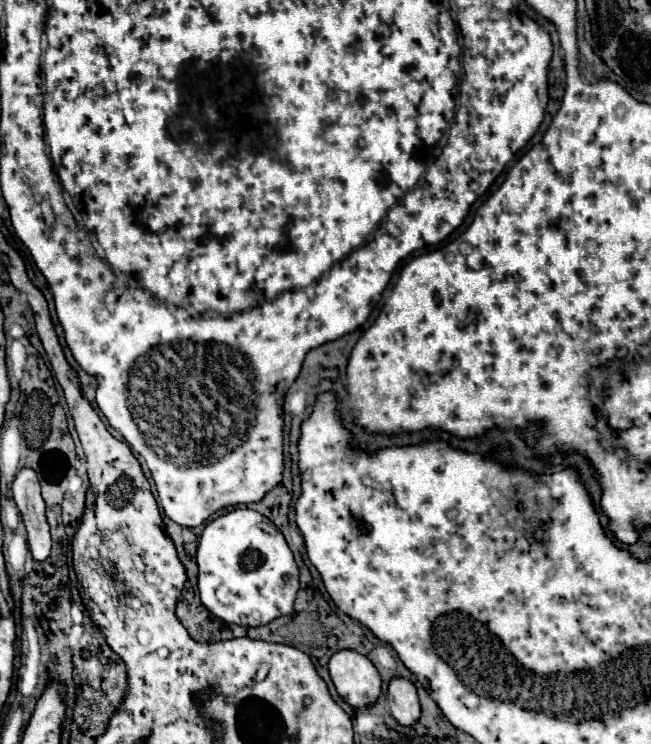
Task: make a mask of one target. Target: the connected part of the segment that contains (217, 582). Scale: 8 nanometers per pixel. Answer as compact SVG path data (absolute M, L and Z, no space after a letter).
M238 508L208 522L198 540L196 562L200 566L198 588L202 604L224 622L232 622L238 626L262 626L278 616L292 612L298 592L298 566L282 532L266 516L250 508Z

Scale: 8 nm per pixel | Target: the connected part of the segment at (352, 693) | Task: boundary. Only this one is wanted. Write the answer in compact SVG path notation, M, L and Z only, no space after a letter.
M338 650L330 658L328 668L338 694L350 706L370 706L380 696L382 678L366 656L354 650Z

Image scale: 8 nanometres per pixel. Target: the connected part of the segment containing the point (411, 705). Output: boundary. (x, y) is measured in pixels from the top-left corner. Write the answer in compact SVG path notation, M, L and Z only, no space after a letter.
M392 678L386 694L392 716L402 726L412 726L420 718L420 702L416 694L416 686L406 678Z

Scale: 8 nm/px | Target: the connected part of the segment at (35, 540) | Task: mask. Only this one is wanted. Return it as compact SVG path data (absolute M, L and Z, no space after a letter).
M22 468L12 484L14 500L22 512L22 520L28 532L28 547L34 560L44 561L50 556L52 538L50 526L46 522L46 504L40 496L40 484L36 472Z

